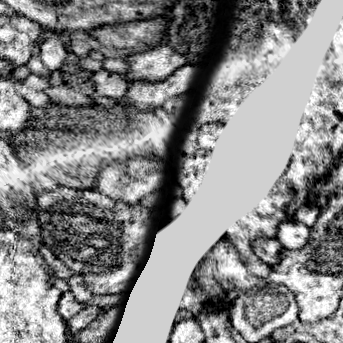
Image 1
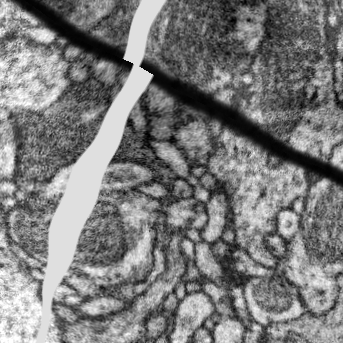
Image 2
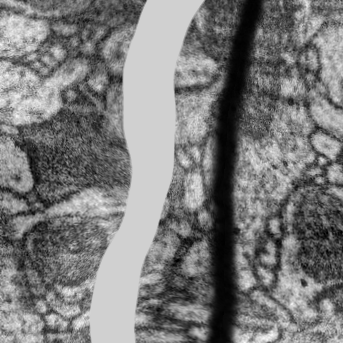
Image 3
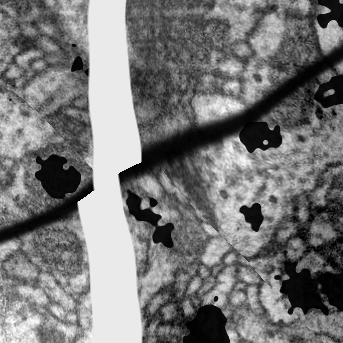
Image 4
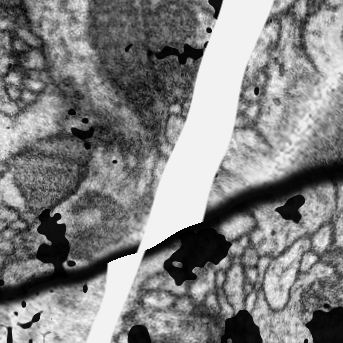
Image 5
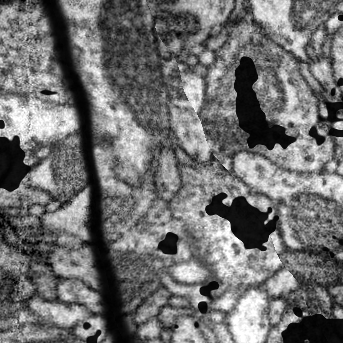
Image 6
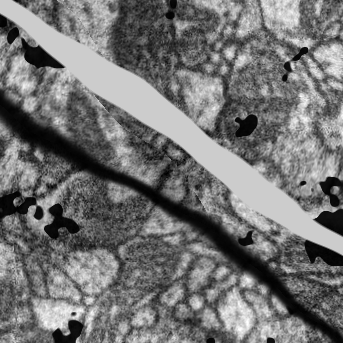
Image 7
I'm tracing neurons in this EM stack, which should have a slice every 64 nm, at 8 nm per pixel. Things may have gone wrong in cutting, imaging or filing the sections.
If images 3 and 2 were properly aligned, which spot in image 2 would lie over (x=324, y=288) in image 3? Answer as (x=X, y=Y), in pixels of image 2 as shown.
(x=336, y=267)

